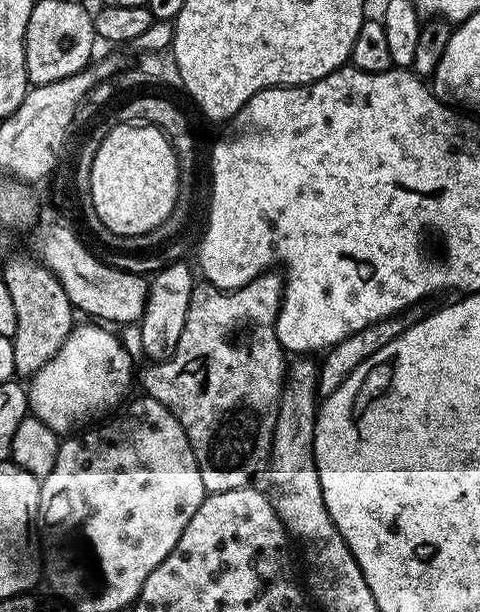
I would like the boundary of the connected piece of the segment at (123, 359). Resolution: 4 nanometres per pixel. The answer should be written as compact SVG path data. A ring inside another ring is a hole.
M79 323L71 330L57 356L37 376L33 377L28 384L29 411L37 416L39 420L46 423L53 432L59 434L77 433L79 430L101 421L107 414L113 413L119 407L117 404L122 399L124 399L123 401L127 399L126 391L129 390L130 383L133 380L135 383L136 380L136 368L134 372L135 357L128 354L128 350L122 345L121 339L115 333L113 336L110 333L113 331L101 323L86 323L90 324Z

